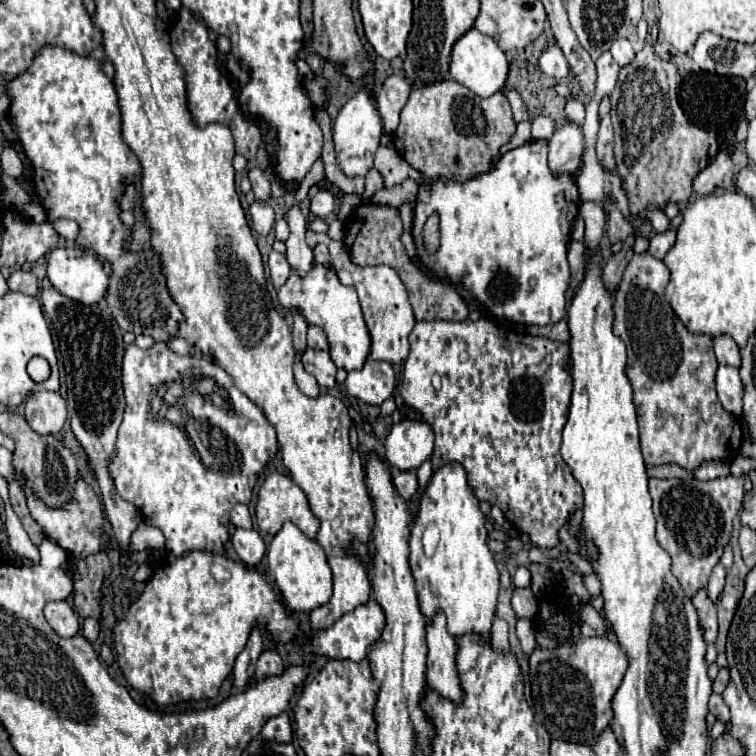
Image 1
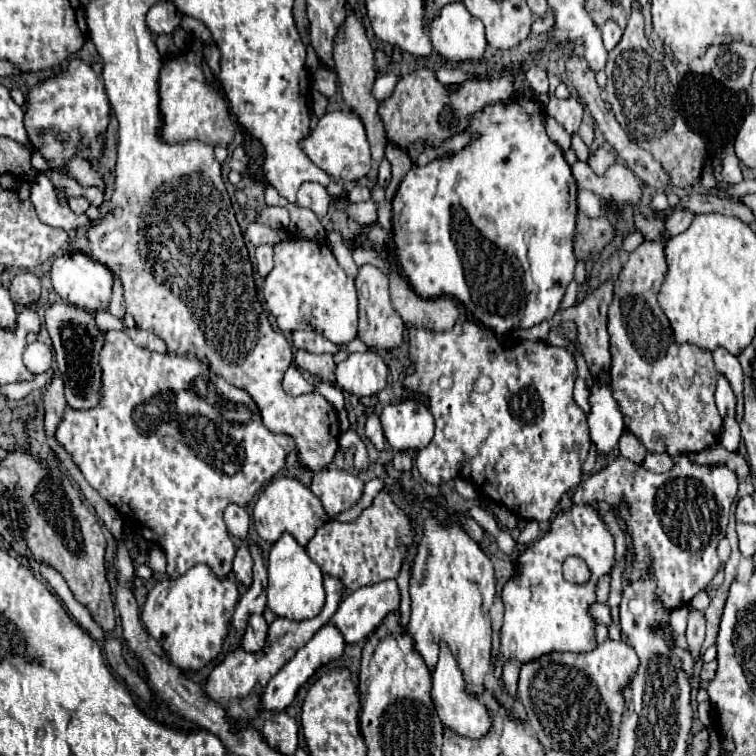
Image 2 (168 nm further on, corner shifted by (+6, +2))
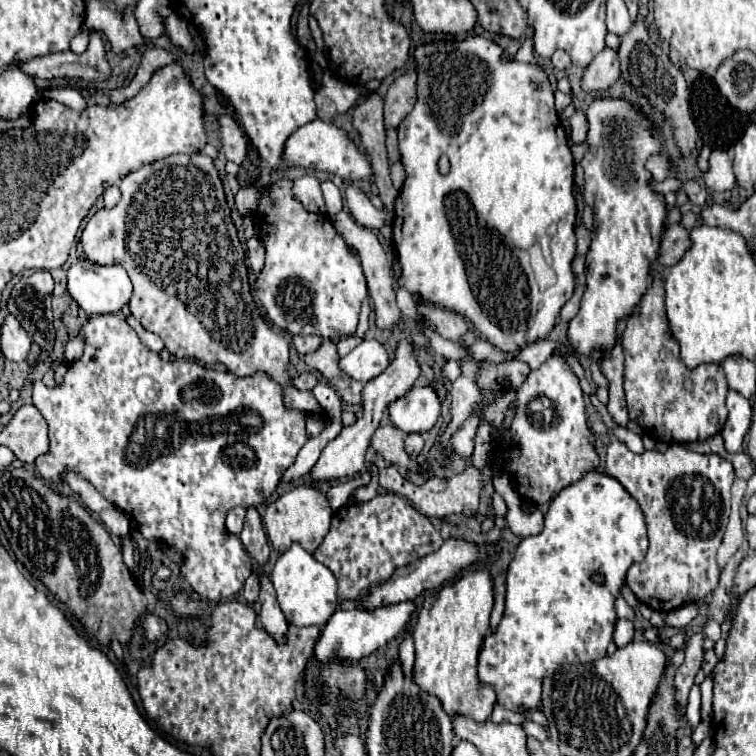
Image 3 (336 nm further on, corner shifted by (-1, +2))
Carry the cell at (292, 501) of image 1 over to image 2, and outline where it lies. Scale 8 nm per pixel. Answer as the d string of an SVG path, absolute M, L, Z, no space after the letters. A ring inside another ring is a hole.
M290 477L274 479L260 493L260 497L258 497L256 505L254 505L254 525L256 525L256 531L268 543L278 541L278 537L282 533L290 533L298 541L298 545L304 547L314 537L320 521L322 523L328 521L328 515L326 515L322 503L320 503L320 499L306 485L302 485L298 479L290 479ZM318 511L322 511L322 519L318 517Z

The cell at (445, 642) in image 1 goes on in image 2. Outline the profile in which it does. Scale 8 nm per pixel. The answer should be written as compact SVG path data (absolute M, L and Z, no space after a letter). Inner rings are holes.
M440 643L440 659L432 673L432 701L436 705L442 725L446 729L452 729L454 733L458 733L462 737L470 737L470 739L478 739L478 737L484 737L486 733L490 733L490 725L492 725L490 711L480 705L478 697L472 697L466 693L466 683L462 679L462 671L458 669L456 659L452 657L450 649L444 643Z

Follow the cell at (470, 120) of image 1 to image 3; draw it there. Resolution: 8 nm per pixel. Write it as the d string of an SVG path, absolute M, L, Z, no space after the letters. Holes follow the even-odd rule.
M417 73L399 75L385 95L385 127L397 129L417 103Z

